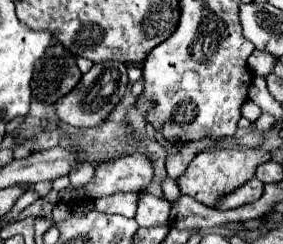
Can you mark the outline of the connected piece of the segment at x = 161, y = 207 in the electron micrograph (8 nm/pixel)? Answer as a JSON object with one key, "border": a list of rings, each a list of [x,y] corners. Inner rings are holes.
{"border":[[[144,194],[138,202],[138,212],[134,216],[134,220],[144,226],[162,226],[166,224],[170,218],[170,202],[166,198],[156,198],[152,194]]]}

